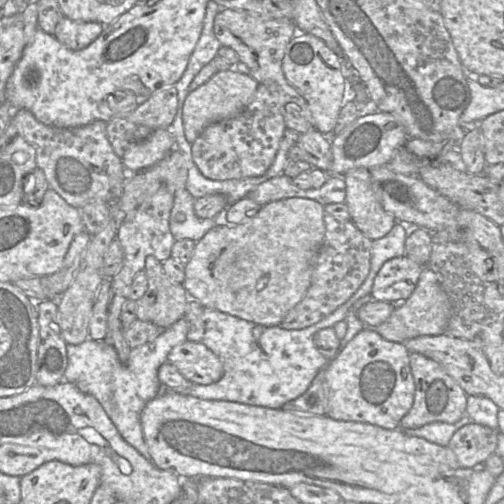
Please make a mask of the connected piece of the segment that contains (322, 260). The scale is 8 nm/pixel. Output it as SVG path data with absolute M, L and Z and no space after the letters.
M325 212L325 238L316 255L310 286L304 298L283 318L280 327L298 330L329 316L358 290L370 271L372 240L349 220L338 222Z

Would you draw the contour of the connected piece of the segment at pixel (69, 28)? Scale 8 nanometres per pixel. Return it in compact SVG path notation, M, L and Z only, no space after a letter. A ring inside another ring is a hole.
M67 17L61 19L53 36L71 50L81 50L89 46L102 33L105 26L97 22L74 21Z

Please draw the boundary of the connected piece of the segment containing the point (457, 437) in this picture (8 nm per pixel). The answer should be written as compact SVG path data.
M468 423L453 434L447 448L453 452L460 467L478 468L483 467L485 461L496 452L497 446L497 430L477 423Z

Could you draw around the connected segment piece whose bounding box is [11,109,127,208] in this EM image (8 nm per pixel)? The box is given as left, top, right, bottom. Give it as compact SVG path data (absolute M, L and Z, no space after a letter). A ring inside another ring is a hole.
M18 110L11 120L18 135L36 151L36 165L45 174L49 189L59 194L70 206L80 208L89 203L111 205L122 193L126 169L107 137L107 123L94 121L75 128L59 128L38 121L28 110Z

